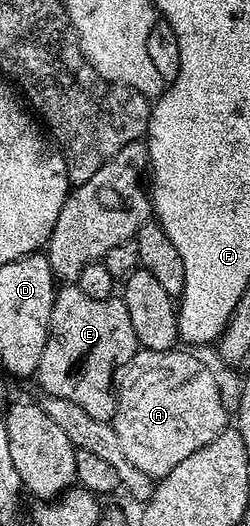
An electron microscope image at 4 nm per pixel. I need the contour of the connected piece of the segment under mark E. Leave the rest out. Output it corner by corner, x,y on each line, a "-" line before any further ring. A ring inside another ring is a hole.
66,282
54,293
48,342
44,342
44,354
40,354
36,381
46,396
76,402
92,418
110,422
118,405
116,377
137,351
136,330
132,330
123,300
88,298
77,283

